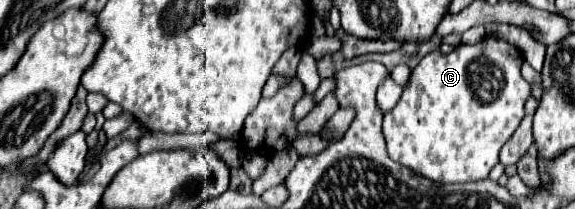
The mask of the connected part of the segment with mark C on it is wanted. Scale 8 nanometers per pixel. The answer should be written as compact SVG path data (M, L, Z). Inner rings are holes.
M486 36L484 40L476 42L476 44L460 44L456 46L450 54L442 56L438 50L436 52L430 52L426 54L410 72L410 78L406 82L406 86L402 88L402 96L398 100L398 104L388 110L384 114L384 122L382 122L382 134L384 134L384 140L386 140L386 150L388 150L388 156L402 164L402 166L408 166L410 170L414 170L416 174L422 174L424 178L430 178L434 182L440 182L440 184L456 184L456 182L476 182L476 180L484 180L488 178L490 170L494 168L494 164L498 162L498 152L500 148L506 144L506 140L512 136L512 132L518 128L520 120L524 118L524 102L530 98L530 84L522 78L520 74L520 66L524 64L524 56L518 48L514 48L512 44L504 42L504 40L498 40L498 38L492 38L492 36Z

